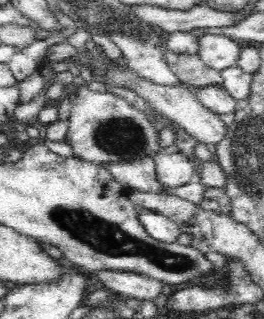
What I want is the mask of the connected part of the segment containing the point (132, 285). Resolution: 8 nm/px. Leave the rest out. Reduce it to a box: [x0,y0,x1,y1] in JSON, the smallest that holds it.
[96,271,168,302]

